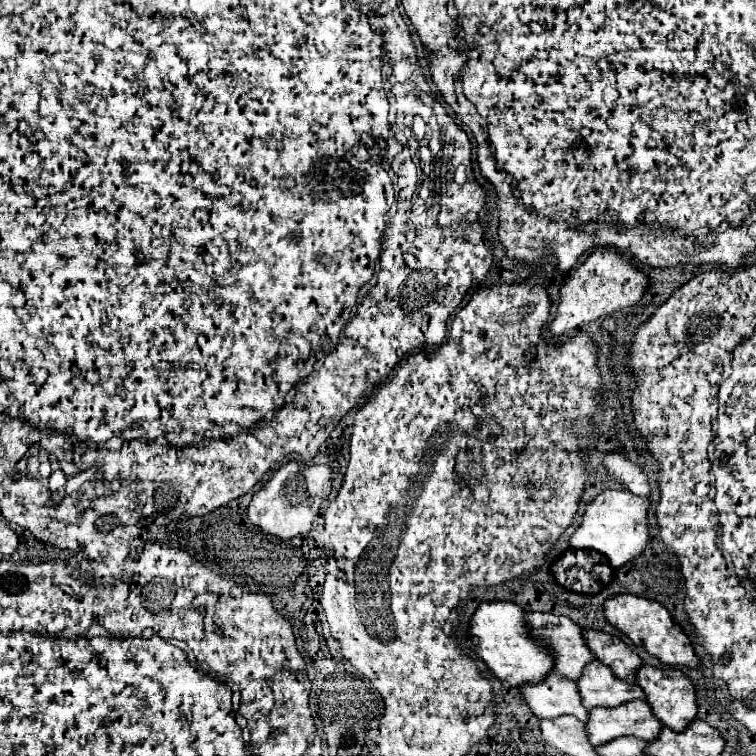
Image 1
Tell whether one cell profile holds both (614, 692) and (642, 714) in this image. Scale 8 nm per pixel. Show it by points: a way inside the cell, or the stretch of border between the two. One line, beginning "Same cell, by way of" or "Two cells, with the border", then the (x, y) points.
Two cells, with the border (589, 711), (593, 708), (598, 707), (621, 707), (623, 704), (629, 703), (631, 702), (631, 700), (636, 699), (646, 700)

